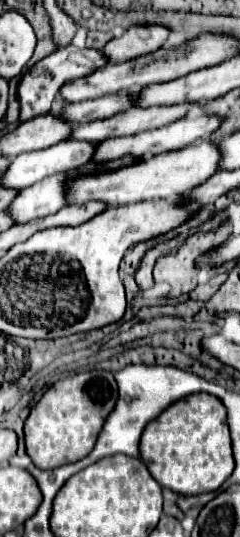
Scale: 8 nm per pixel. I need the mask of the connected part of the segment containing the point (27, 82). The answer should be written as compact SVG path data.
M73 45L67 47L59 47L55 53L51 53L49 57L41 59L35 63L35 67L23 75L21 85L19 85L19 103L21 103L21 121L27 121L31 117L37 115L45 115L51 109L51 103L55 99L55 95L59 93L59 89L63 87L63 83L69 83L73 79L81 79L85 75L91 75L95 69L105 67L109 61L105 61L105 53L99 49L77 49Z

